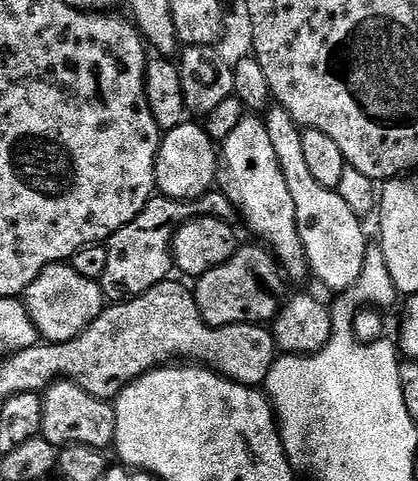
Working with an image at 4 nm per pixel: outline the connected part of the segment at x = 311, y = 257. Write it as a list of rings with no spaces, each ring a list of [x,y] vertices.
[[[274,105],[265,112],[264,122],[268,129],[268,137],[272,141],[272,149],[276,149],[276,161],[280,161],[280,173],[284,173],[284,181],[288,181],[288,193],[292,193],[292,205],[296,207],[296,229],[300,233],[300,241],[304,245],[306,254],[306,266],[311,276],[315,275],[328,290],[333,293],[341,293],[354,288],[360,277],[360,269],[364,269],[364,253],[368,246],[366,235],[362,232],[363,220],[348,205],[337,191],[328,189],[312,177],[308,170],[308,164],[304,158],[304,152],[300,137],[303,128],[282,107]]]

